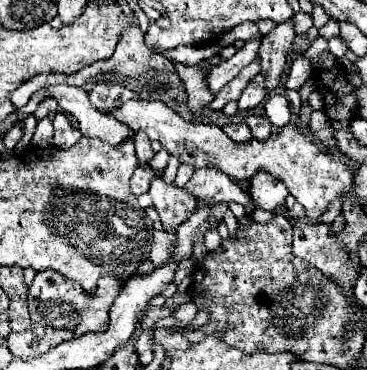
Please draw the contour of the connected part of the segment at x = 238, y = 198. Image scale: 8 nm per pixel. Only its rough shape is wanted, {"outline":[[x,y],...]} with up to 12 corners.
{"outline":[[197,169],[185,189],[209,203],[255,209],[221,169]]}

